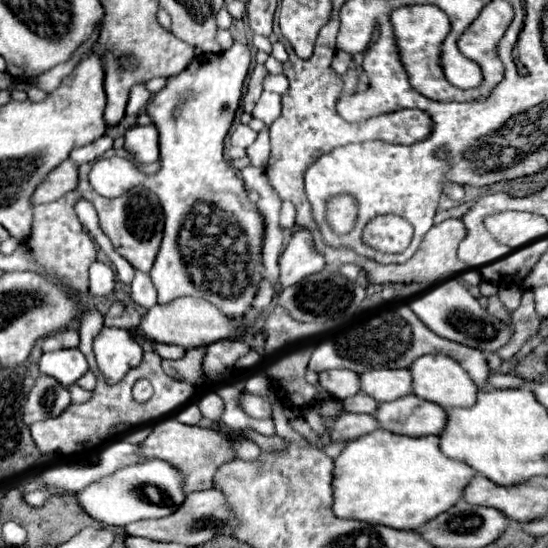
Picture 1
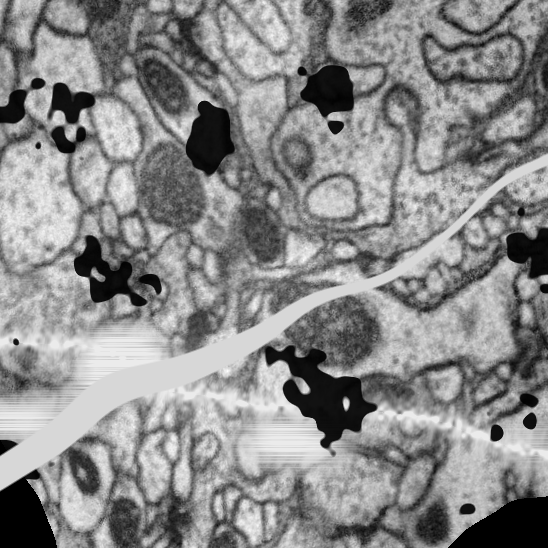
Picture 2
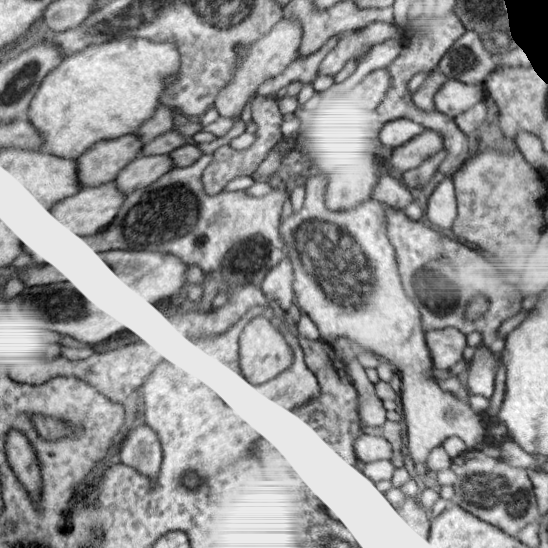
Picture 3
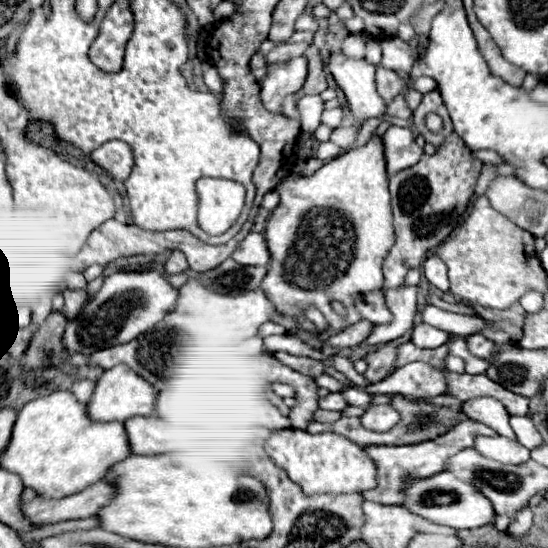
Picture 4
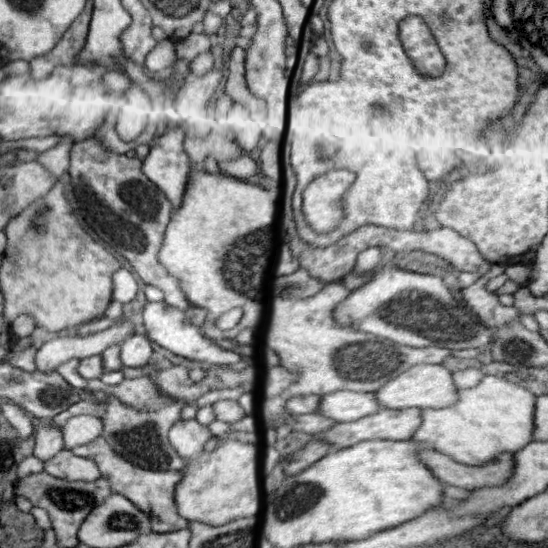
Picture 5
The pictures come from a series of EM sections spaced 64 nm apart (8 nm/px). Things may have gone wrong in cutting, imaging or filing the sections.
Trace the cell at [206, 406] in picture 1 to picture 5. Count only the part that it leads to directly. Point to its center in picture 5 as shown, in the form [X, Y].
[225, 411]

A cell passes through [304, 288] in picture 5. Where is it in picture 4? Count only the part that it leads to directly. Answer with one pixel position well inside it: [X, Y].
[227, 278]

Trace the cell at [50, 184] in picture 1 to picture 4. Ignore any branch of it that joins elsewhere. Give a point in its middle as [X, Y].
[531, 211]

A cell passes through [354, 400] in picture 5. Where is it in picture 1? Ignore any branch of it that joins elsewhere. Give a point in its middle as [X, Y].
[388, 385]

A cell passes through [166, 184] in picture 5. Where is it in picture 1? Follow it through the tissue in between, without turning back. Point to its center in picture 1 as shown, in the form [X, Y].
[143, 142]

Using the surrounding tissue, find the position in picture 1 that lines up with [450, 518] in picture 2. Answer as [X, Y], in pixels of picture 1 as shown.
[4, 162]

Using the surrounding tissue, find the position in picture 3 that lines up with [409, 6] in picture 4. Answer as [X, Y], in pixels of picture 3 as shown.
[508, 470]

